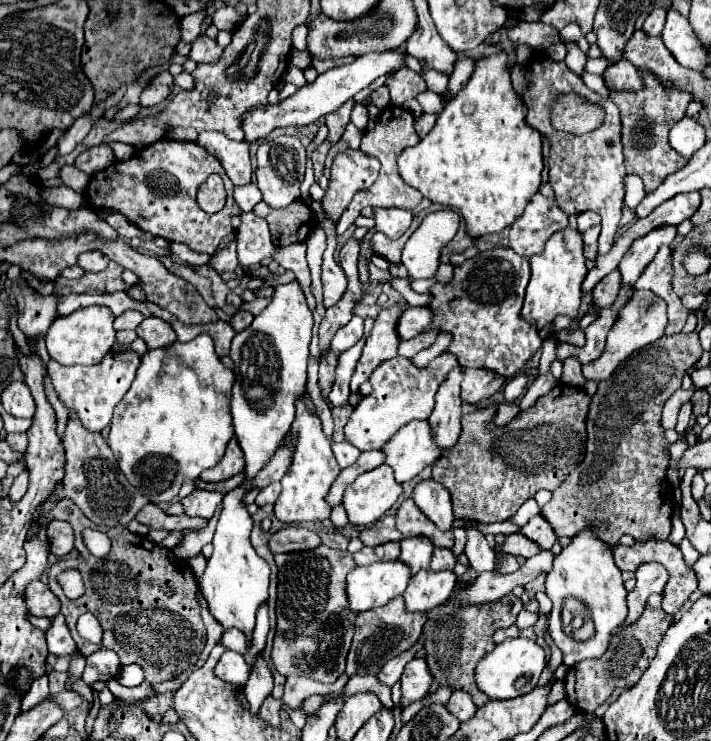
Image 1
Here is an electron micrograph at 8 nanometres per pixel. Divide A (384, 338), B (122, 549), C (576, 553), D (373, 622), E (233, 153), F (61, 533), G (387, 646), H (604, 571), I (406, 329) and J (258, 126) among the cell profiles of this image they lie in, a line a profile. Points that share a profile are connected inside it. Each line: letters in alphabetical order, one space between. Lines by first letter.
A
B
C H
D G
E
F
I
J

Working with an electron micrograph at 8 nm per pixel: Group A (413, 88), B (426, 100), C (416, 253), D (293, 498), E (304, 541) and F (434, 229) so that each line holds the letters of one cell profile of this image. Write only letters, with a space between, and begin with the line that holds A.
A
B
C F
D
E

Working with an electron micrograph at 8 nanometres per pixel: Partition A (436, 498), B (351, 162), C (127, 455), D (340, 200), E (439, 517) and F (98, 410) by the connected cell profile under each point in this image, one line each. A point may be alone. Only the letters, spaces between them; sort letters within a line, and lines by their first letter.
A E
B D
C
F

